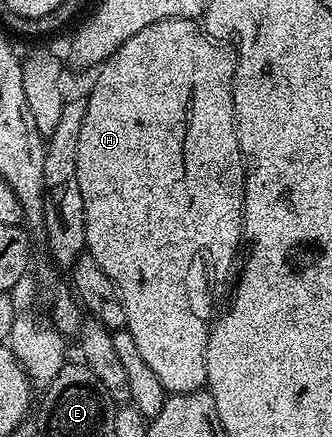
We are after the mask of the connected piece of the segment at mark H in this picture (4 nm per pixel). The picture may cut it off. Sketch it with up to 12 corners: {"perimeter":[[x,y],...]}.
{"perimeter":[[193,19],[98,68],[86,250],[176,395],[245,239],[237,59]]}

